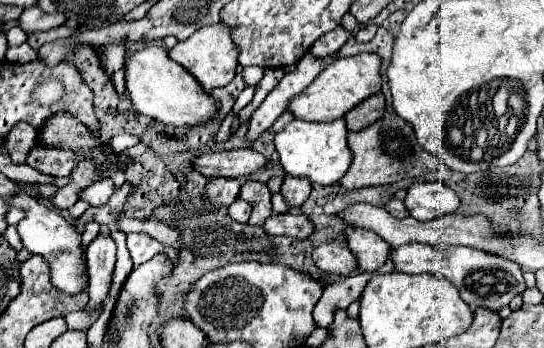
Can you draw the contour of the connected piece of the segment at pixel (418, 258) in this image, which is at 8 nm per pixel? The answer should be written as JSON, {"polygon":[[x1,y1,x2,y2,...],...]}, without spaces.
{"polygon":[[404,244,400,248,392,250,390,256,396,264,398,272,406,274,436,274,444,276,448,282,452,282,460,298,470,308,490,308,492,312,498,312,500,308,508,306,510,300,526,290,526,282,522,278,522,268,496,254,488,254,482,250,474,250,468,246,450,246,450,244]]}

